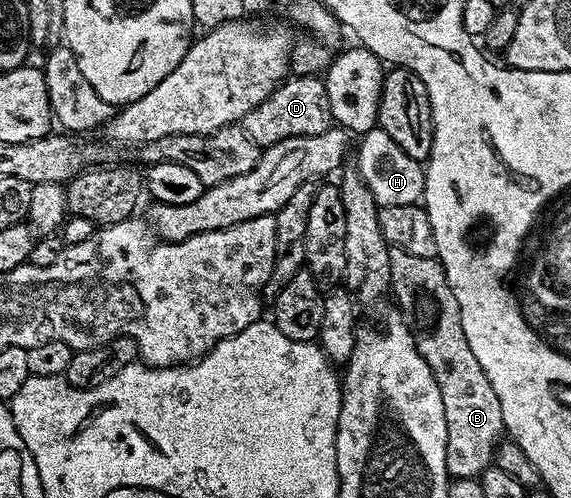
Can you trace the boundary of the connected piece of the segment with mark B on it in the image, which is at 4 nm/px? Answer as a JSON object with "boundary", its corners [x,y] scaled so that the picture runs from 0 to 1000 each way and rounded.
{"boundary":[[[681,494],[683,508],[683,578],[685,598],[694,598],[701,614],[706,647],[722,663],[732,709],[753,733],[760,757],[767,765],[767,781],[774,789],[774,821],[781,829],[781,934],[792,962],[832,962],[863,936],[869,902],[884,871],[879,845],[879,813],[872,813],[872,789],[865,789],[865,773],[844,749],[844,733],[837,733],[837,717],[830,717],[830,701],[823,701],[823,685],[816,685],[816,669],[809,669],[809,629],[802,620],[802,596],[795,596],[795,580],[778,546],[769,518],[725,516],[725,508],[711,508],[711,500]]]}

